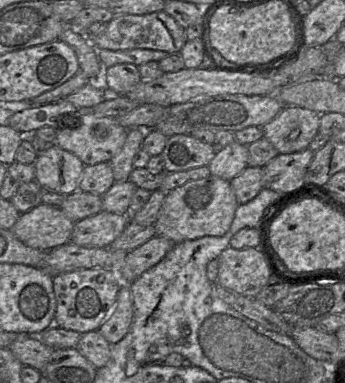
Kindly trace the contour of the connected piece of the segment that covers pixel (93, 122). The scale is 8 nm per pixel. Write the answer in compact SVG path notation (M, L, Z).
M76 112L64 115L61 121L69 124L75 122L76 128L59 128L53 144L73 153L85 166L109 162L122 149L126 141L128 129L123 127L117 118Z

